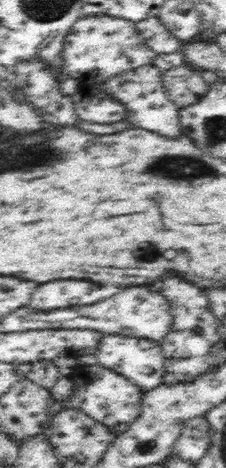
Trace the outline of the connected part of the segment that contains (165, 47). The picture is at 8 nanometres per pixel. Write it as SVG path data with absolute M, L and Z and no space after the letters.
M157 17L135 22L135 25L137 25L137 31L143 35L145 43L155 53L175 53L183 48L177 35L171 35L172 32Z

